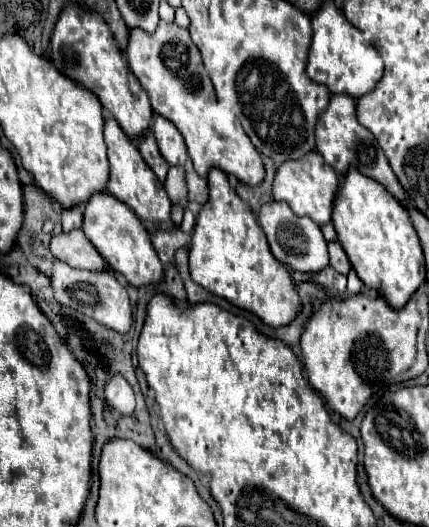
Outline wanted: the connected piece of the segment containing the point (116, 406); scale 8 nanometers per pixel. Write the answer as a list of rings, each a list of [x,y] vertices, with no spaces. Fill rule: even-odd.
[[[112,374],[104,386],[104,402],[110,410],[120,416],[130,416],[134,412],[134,392],[120,374]]]

